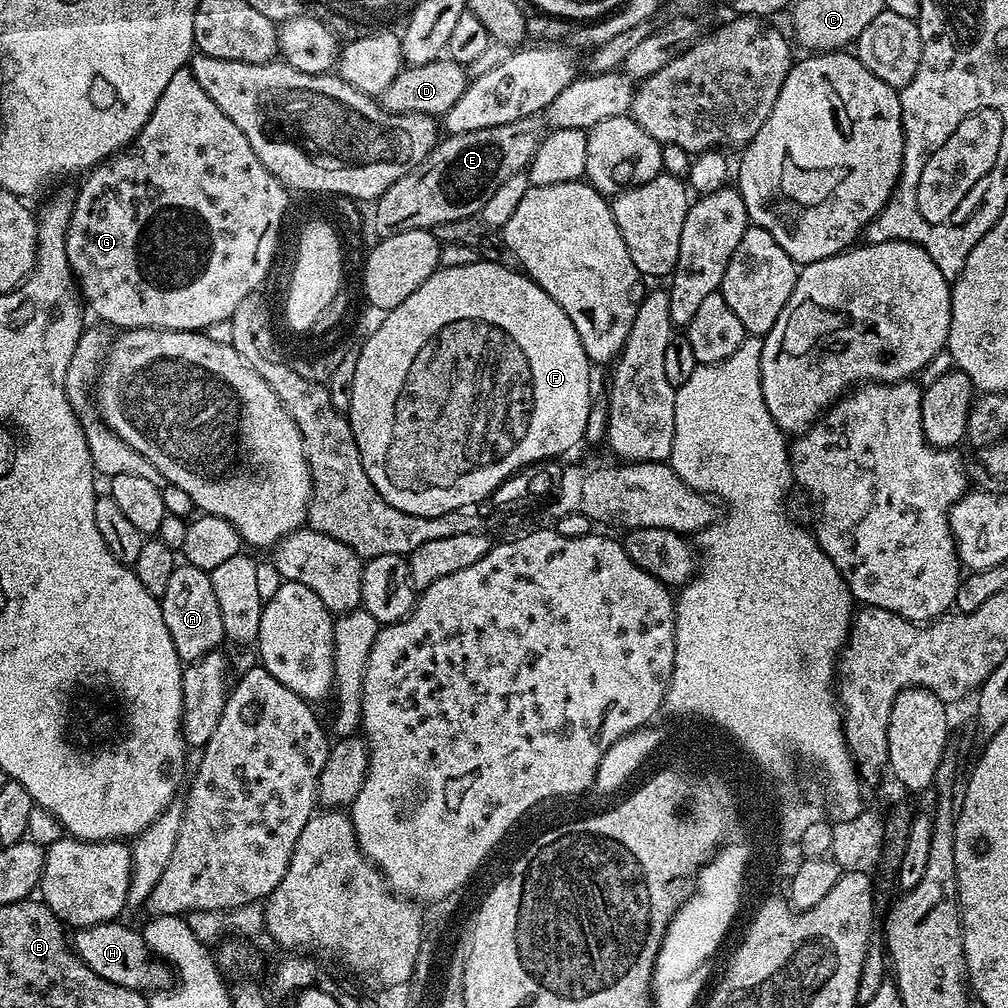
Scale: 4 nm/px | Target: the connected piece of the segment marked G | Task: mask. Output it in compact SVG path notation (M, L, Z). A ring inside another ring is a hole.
M185 66L170 78L166 90L162 90L162 98L154 106L146 126L142 126L140 133L132 139L131 144L123 152L117 152L115 156L97 164L83 177L84 185L80 193L75 193L72 202L72 216L68 220L68 233L66 242L66 254L72 267L72 275L78 281L78 287L83 303L87 311L92 312L105 325L113 324L116 330L130 328L165 328L166 330L178 330L179 332L199 332L212 330L215 324L231 321L234 310L251 292L257 291L260 283L268 276L272 268L272 259L276 256L276 243L280 240L280 223L288 212L289 189L262 162L258 162L258 154L246 142L246 134L218 110L214 98L198 86L191 67Z

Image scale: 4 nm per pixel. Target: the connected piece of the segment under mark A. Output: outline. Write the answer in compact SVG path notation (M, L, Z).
M187 562L177 563L174 574L170 574L170 583L158 599L162 622L166 622L170 638L174 638L174 648L178 650L181 661L200 660L206 654L217 651L220 643L225 643L222 610L218 610L218 598L214 594L214 582L209 573Z

